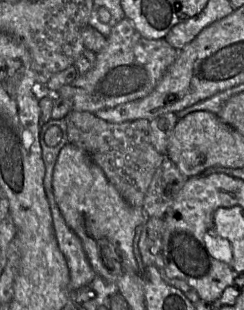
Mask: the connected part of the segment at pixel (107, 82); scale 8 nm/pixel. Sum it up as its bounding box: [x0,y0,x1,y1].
[54,17,178,114]

